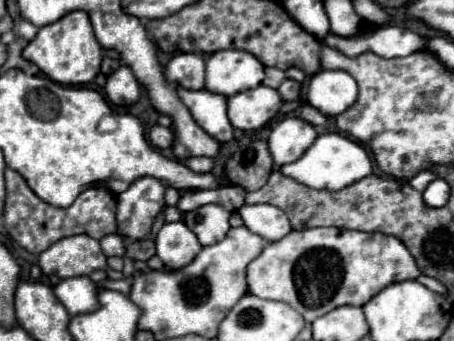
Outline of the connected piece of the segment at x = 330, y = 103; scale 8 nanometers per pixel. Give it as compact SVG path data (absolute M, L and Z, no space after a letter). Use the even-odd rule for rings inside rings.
M319 71L311 77L305 99L321 113L337 117L355 103L357 81L347 71Z

